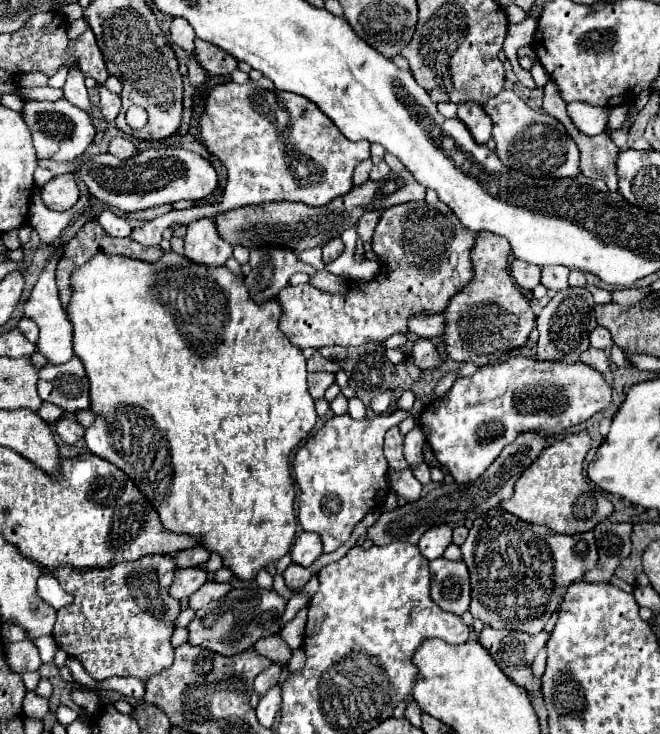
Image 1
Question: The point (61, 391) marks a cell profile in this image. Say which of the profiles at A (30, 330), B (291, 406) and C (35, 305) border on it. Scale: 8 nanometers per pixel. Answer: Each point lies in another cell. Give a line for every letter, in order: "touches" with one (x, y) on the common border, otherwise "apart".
A: apart
B: touches (87, 378)
C: touches (61, 363)

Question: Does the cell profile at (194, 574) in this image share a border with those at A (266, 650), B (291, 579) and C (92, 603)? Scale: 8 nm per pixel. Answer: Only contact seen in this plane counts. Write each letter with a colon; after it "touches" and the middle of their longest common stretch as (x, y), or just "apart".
A: apart
B: apart
C: touches (169, 586)

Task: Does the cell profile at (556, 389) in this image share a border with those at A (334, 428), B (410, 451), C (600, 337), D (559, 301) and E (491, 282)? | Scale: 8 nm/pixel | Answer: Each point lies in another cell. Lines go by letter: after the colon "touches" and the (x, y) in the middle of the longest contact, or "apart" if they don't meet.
A: touches (421, 413)
B: touches (422, 432)
C: apart
D: touches (555, 360)
E: touches (491, 364)

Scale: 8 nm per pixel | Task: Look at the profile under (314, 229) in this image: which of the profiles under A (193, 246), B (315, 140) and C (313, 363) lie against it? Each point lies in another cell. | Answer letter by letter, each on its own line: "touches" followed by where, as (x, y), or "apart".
A: touches (219, 234)
B: touches (283, 199)
C: apart

